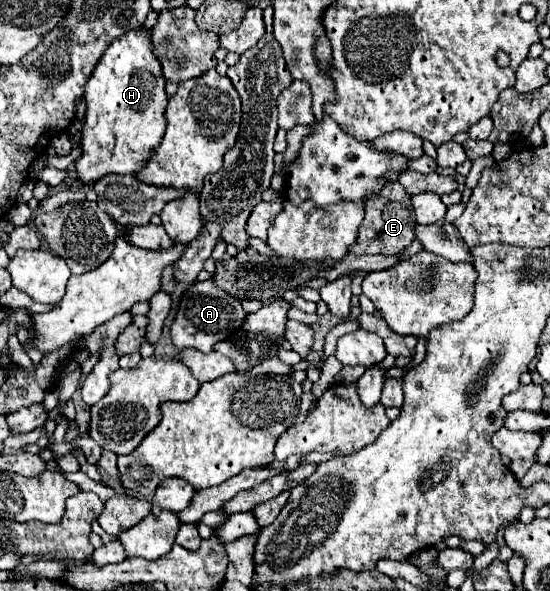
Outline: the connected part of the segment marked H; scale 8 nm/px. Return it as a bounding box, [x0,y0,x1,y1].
[77,28,167,184]

